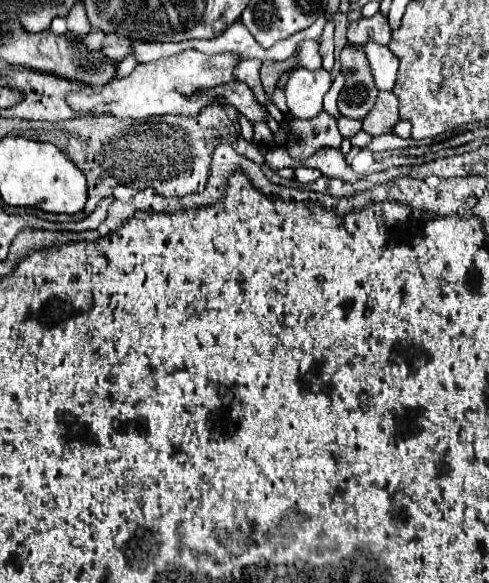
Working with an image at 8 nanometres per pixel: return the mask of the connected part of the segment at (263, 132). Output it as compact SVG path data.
M262 121L254 125L253 140L261 145L269 147L276 146L273 139L273 133L271 132L267 124Z

